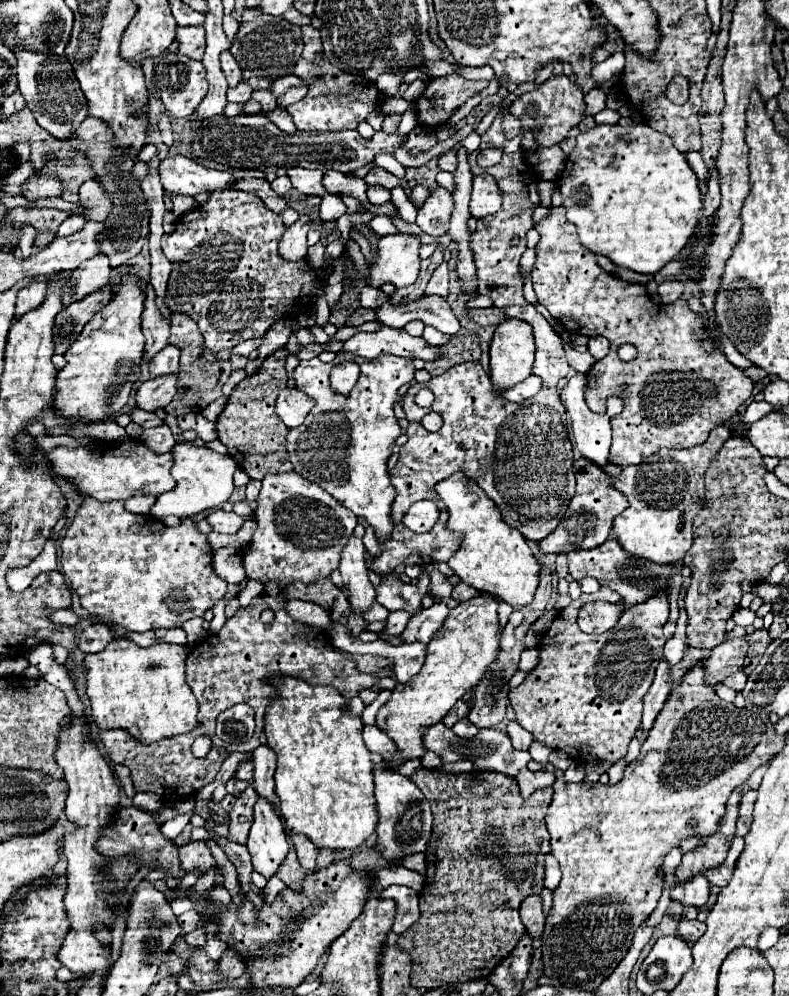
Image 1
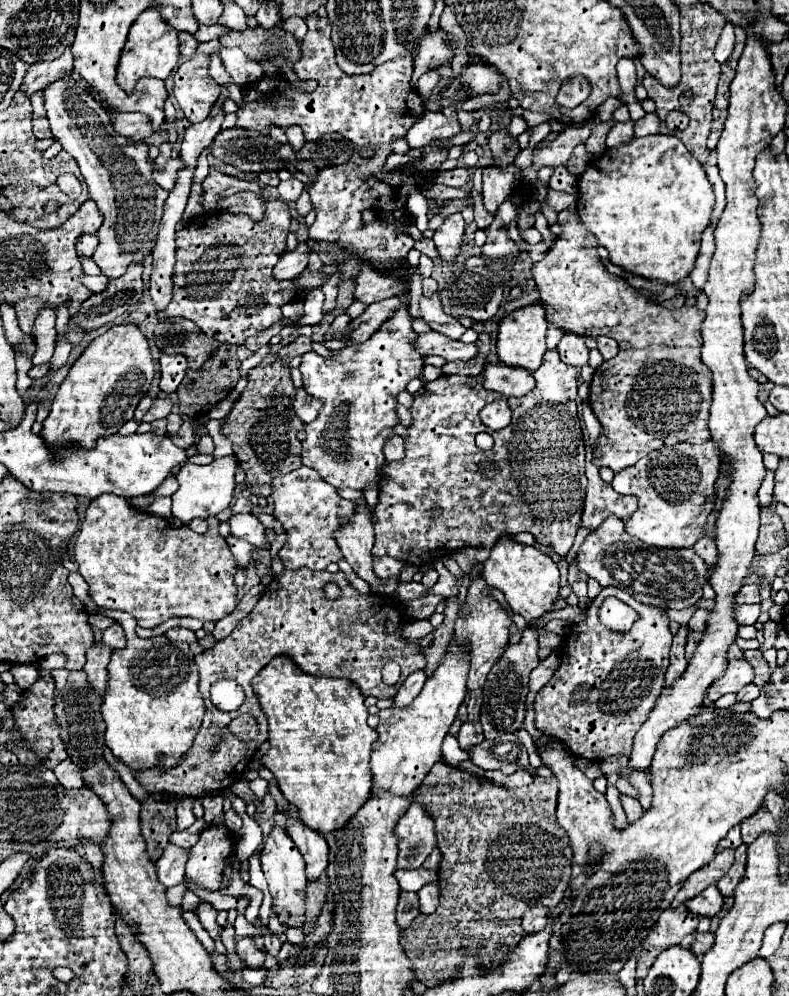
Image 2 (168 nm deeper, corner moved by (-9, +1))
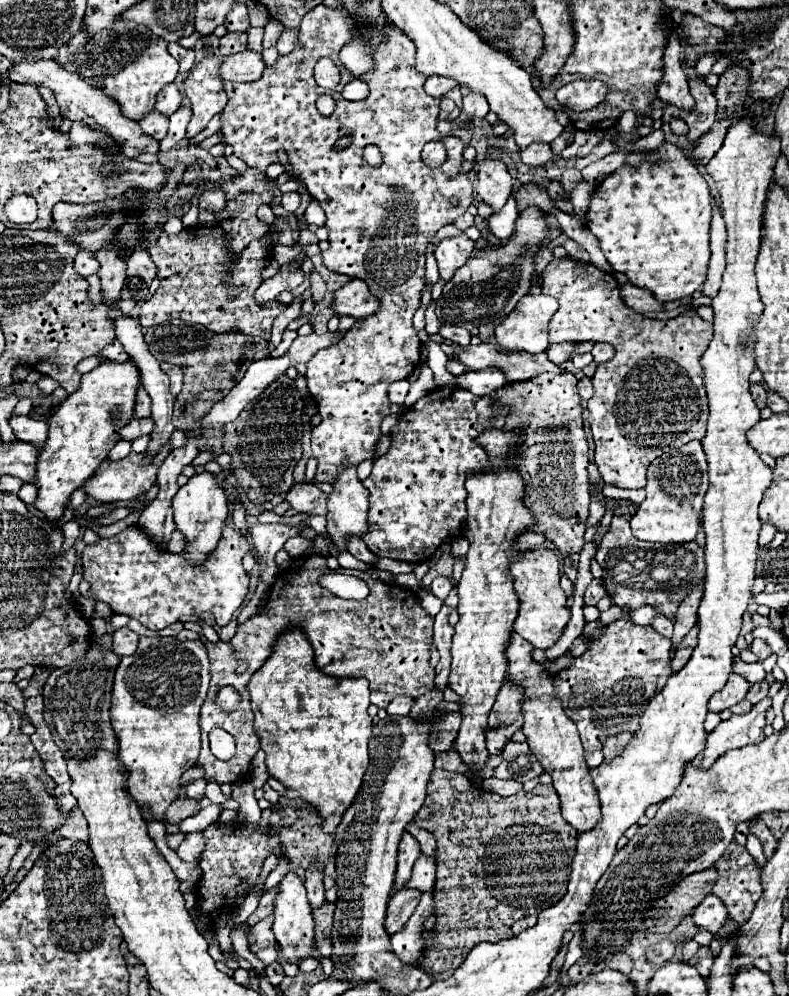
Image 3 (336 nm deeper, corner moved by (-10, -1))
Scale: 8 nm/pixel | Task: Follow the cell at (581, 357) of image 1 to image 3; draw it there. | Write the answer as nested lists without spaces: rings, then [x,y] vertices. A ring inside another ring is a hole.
[[[550,344],[550,348],[548,348],[548,358],[550,358],[554,364],[562,366],[564,362],[568,362],[568,360],[572,358],[576,346],[578,346],[578,344]]]

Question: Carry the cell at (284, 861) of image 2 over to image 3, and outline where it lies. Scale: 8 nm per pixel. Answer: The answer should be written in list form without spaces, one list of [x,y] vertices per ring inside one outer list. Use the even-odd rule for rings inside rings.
[[[288,870],[284,874],[284,878],[278,884],[278,892],[276,892],[276,902],[274,902],[274,926],[272,932],[284,952],[284,956],[290,962],[298,962],[306,956],[310,956],[310,948],[314,946],[314,920],[312,920],[312,908],[310,902],[306,898],[306,886],[302,882],[302,878]]]

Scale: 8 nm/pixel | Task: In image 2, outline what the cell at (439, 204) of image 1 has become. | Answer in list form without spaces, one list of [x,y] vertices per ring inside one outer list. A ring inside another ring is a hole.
[[[451,214],[445,218],[443,226],[433,236],[441,260],[455,260],[459,256],[463,232],[465,232],[465,220],[461,218],[461,214]]]

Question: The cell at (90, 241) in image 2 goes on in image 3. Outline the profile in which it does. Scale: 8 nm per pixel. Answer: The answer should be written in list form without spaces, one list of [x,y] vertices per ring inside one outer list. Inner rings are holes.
[[[80,250],[76,254],[76,262],[74,262],[74,268],[78,270],[78,274],[82,278],[88,278],[92,274],[98,272],[98,260],[94,256],[94,252],[88,252],[88,250]]]

